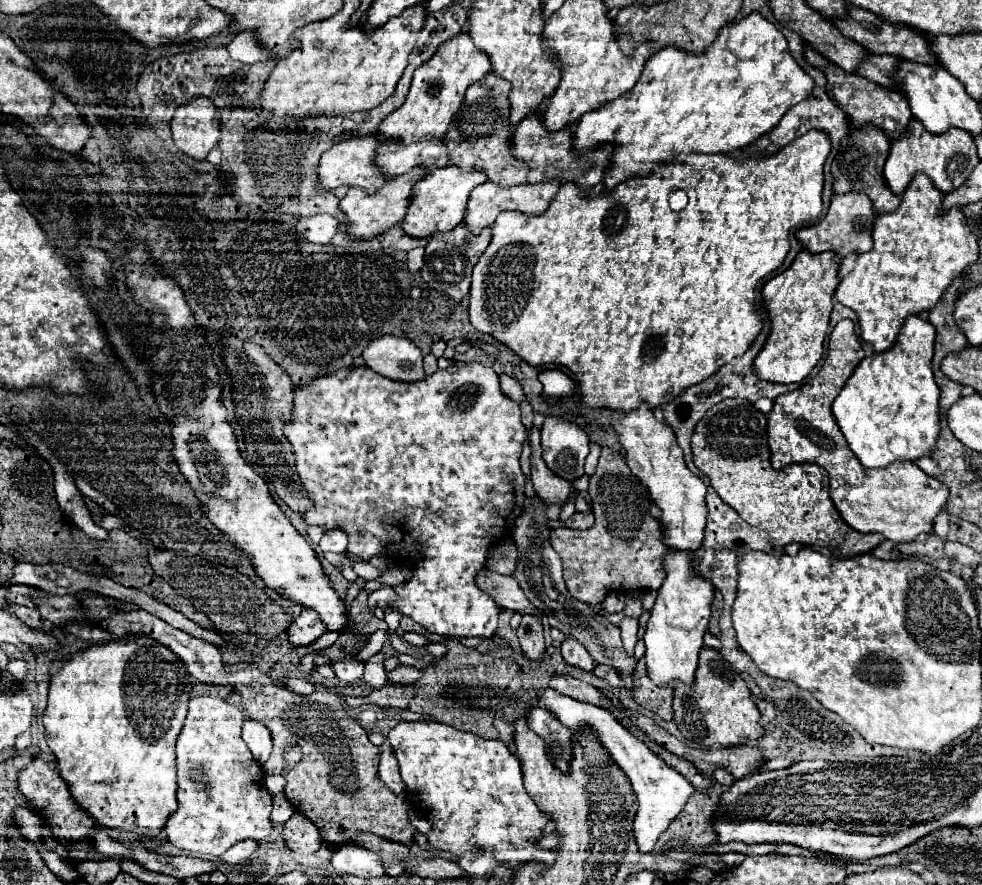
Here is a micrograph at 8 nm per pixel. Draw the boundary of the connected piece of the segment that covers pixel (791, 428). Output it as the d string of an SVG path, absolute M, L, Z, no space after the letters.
M838 321L818 375L802 389L774 399L774 409L768 413L770 461L774 469L782 469L790 463L816 463L824 467L830 477L830 499L852 529L860 533L880 533L894 545L912 543L932 533L934 519L946 505L948 487L908 461L896 461L884 469L865 469L846 445L830 407L864 357L866 353L858 341L854 321Z

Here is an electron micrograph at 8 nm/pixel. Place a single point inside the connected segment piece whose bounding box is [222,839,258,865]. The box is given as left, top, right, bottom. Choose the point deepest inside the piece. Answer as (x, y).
(241, 851)

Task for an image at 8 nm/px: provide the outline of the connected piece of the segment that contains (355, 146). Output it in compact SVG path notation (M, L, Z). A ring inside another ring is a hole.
M378 133L374 135L358 135L358 137L350 137L344 143L334 145L332 149L328 149L318 165L318 179L320 179L320 189L336 189L340 185L344 187L362 187L366 193L376 193L376 189L380 189L386 181L386 175L382 173L382 169L376 165L376 151L380 145L392 145L398 139L380 139Z

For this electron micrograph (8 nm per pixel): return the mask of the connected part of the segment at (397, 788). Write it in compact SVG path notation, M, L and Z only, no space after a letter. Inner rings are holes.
M386 749L386 751L380 753L378 775L380 775L380 781L384 781L384 785L388 785L392 789L392 793L396 793L396 795L402 795L404 793L404 783L400 781L396 757L392 757L392 751L390 749Z

